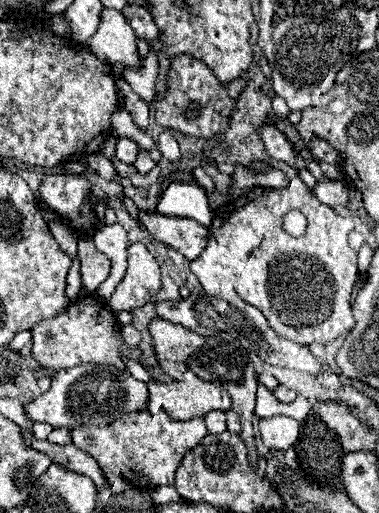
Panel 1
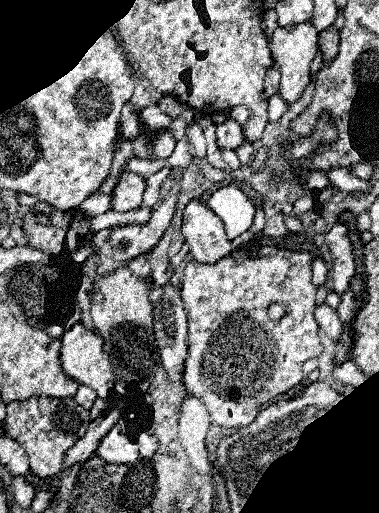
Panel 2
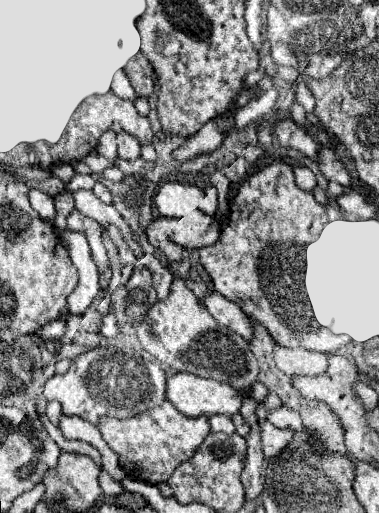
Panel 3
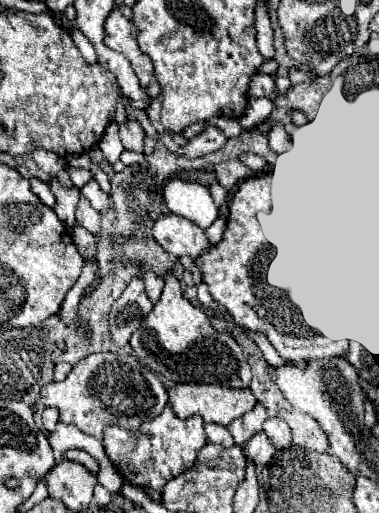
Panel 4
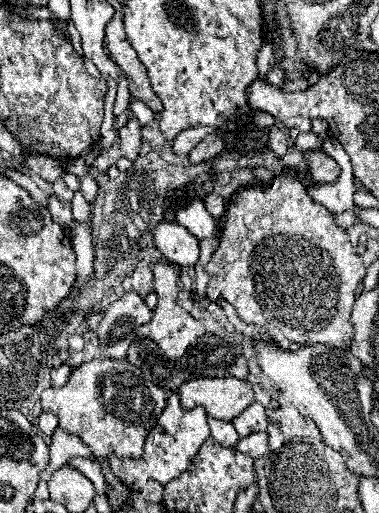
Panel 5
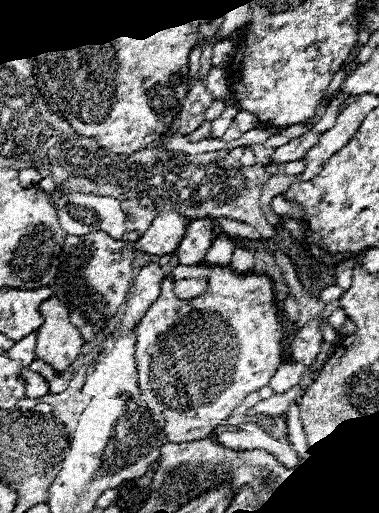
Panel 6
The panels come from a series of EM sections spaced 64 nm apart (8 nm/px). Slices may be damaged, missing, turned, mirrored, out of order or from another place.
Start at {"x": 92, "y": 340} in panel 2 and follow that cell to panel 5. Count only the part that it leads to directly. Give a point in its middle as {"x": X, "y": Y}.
{"x": 223, "y": 398}

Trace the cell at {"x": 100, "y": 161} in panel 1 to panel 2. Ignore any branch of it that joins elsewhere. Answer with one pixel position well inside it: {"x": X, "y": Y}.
{"x": 197, "y": 139}

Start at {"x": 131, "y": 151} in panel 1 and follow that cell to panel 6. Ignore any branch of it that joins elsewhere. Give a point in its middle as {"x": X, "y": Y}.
{"x": 295, "y": 150}

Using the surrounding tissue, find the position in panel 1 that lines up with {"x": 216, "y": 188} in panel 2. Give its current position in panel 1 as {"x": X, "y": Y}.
{"x": 157, "y": 195}

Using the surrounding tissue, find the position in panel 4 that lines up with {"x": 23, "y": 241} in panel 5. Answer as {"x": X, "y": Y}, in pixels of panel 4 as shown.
{"x": 26, "y": 235}

